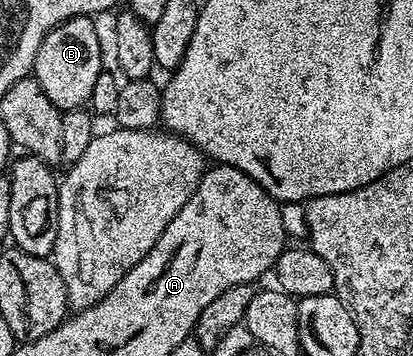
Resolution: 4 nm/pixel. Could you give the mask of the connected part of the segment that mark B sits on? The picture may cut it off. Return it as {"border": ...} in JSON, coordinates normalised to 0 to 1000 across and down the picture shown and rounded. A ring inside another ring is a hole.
{"border":[[[225,48],[162,53],[136,70],[104,110],[104,121],[94,121],[94,143],[85,154],[77,213],[87,216],[94,244],[104,244],[114,278],[123,278],[123,289],[133,289],[133,301],[143,309],[191,306],[213,298],[223,278],[230,228],[249,197],[249,163],[225,56]]]}

